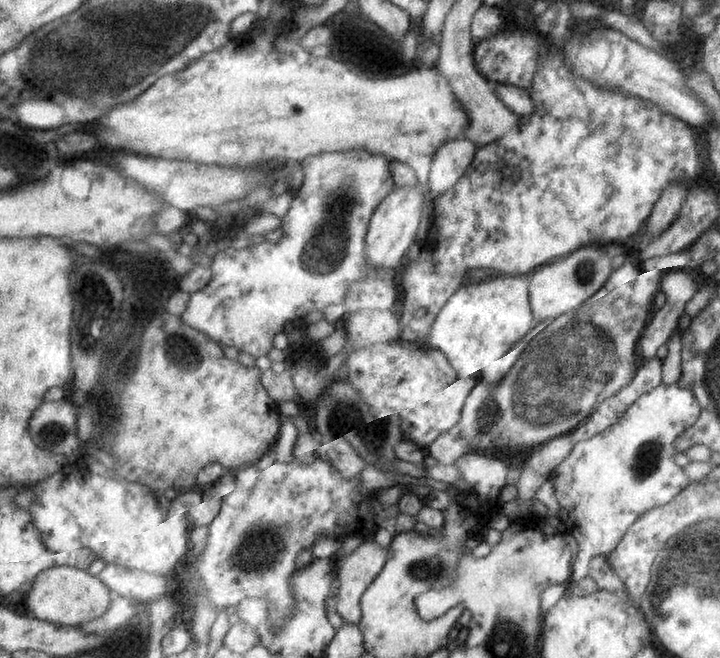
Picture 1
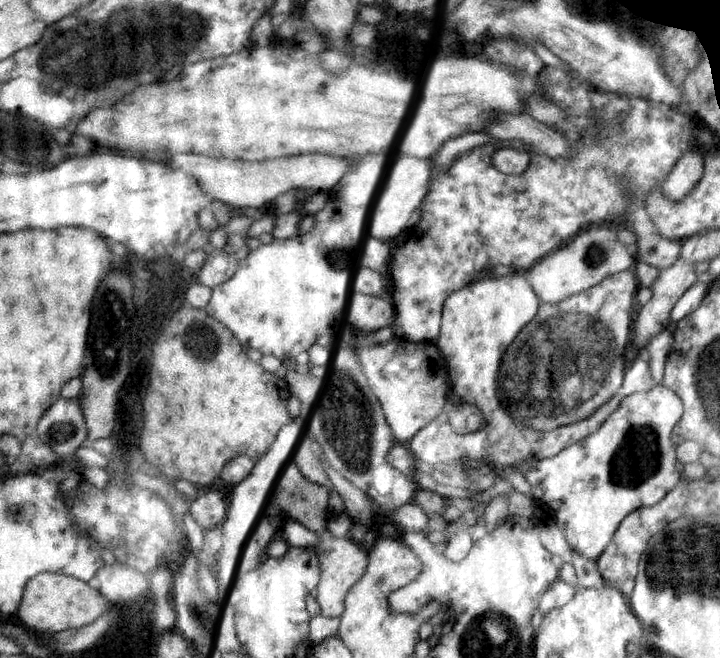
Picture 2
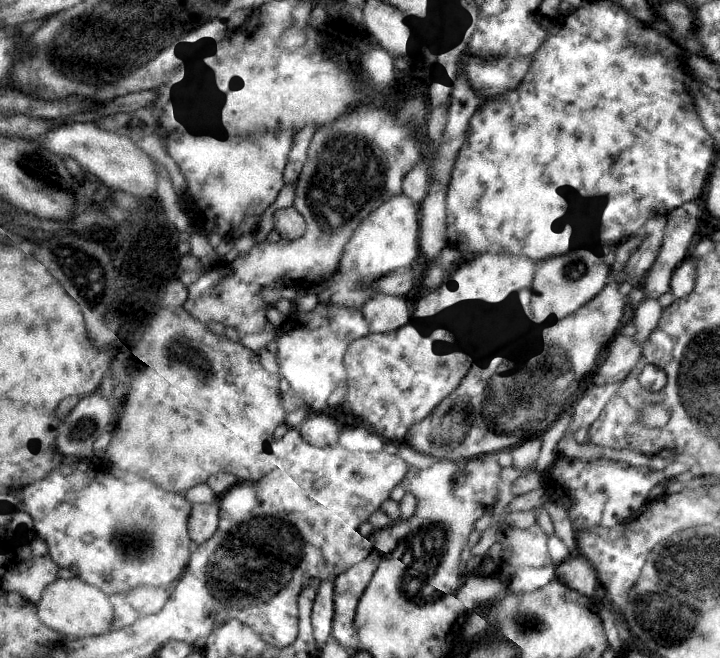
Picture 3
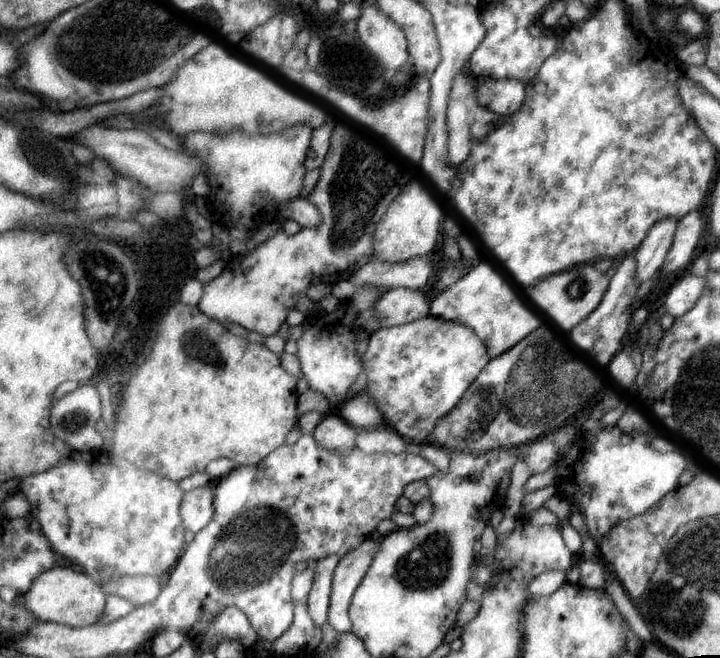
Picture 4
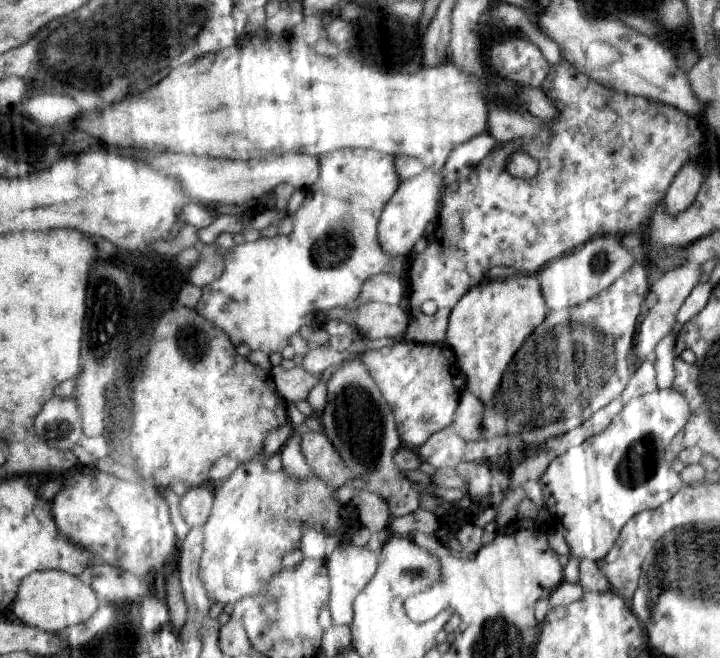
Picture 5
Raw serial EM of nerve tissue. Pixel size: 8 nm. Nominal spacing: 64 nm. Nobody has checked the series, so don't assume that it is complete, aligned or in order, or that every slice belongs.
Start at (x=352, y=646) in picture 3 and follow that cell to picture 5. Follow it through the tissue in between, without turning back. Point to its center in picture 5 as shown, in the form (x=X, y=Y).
(x=350, y=568)

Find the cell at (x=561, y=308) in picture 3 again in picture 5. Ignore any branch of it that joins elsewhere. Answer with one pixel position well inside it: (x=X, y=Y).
(x=576, y=278)

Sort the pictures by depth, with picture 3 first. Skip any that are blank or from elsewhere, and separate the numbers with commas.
3, 4, 1, 5, 2

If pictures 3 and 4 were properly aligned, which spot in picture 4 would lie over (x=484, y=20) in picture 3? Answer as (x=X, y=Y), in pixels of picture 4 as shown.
(x=484, y=38)

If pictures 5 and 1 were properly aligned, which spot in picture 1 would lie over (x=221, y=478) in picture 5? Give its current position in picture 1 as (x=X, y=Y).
(x=210, y=482)

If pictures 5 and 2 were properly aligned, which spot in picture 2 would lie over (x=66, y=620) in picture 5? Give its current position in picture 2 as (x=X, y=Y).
(x=74, y=623)

